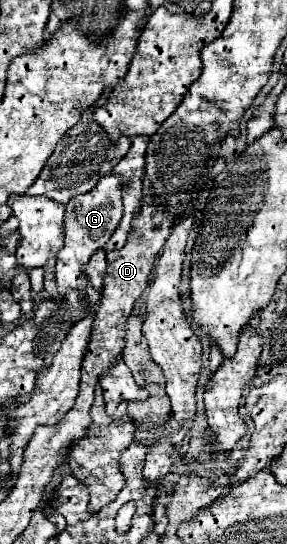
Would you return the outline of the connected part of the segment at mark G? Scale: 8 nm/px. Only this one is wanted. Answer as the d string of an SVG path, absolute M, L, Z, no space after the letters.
M106 174L102 180L98 180L98 184L90 192L82 194L82 196L74 196L74 200L70 200L66 204L66 216L64 216L66 238L64 238L62 250L56 256L56 284L62 292L66 288L78 288L80 292L84 292L86 282L80 278L82 266L90 260L94 250L106 246L106 242L110 240L110 236L114 234L114 230L118 228L118 224L122 220L124 204L122 204L120 186L122 186L120 176Z

